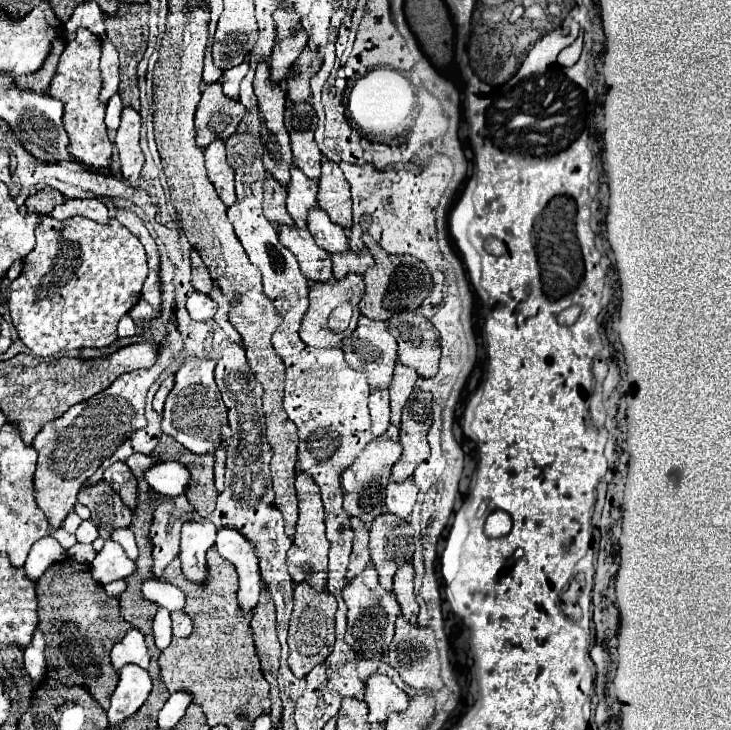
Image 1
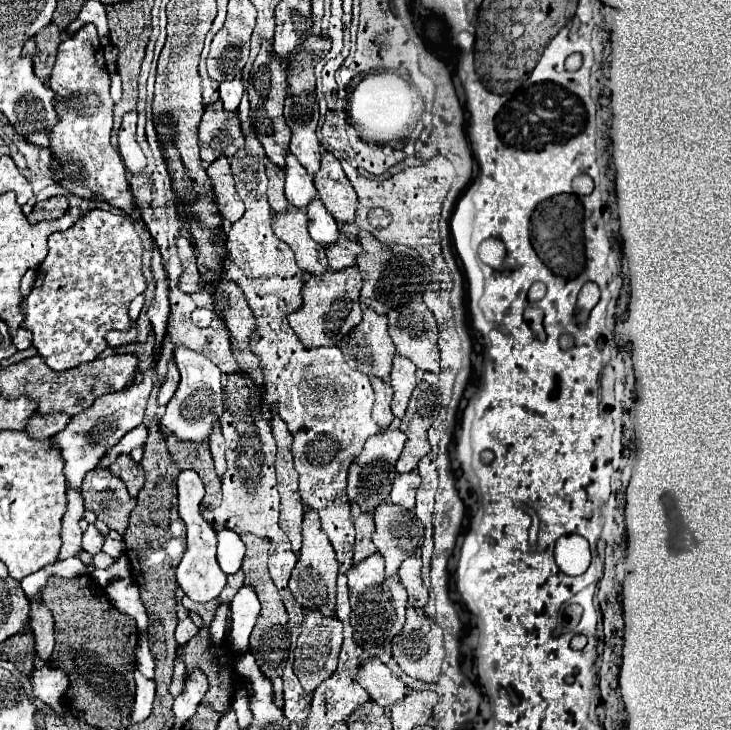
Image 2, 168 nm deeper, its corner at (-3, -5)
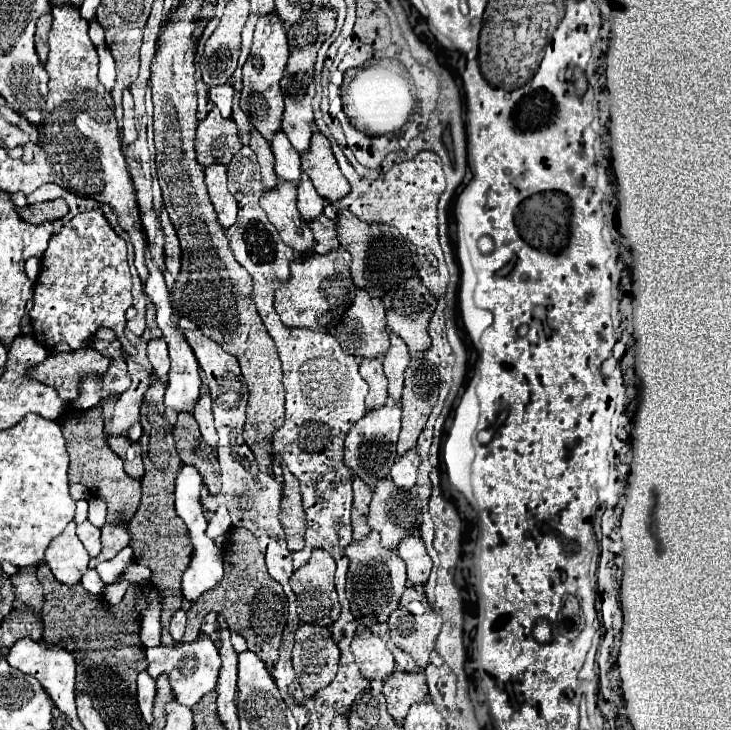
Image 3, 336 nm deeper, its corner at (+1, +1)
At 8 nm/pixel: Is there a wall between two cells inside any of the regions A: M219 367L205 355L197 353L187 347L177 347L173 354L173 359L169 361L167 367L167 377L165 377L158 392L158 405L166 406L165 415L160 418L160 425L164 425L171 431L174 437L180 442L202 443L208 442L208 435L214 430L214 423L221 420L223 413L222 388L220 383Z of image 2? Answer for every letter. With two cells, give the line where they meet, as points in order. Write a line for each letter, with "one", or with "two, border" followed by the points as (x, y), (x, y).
A: two, border (173, 358), (179, 379), (176, 389), (166, 403), (166, 406)

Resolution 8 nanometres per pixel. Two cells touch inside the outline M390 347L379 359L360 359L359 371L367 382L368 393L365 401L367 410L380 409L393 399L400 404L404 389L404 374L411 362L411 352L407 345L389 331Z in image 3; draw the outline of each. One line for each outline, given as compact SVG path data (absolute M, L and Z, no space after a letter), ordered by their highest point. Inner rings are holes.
M389 331L390 347L382 357L384 373L388 380L388 398L393 399L394 404L400 404L404 389L404 374L411 362L411 352L407 345Z
M360 359L359 371L368 386L365 401L367 410L380 409L388 404L388 380L384 373L382 360Z

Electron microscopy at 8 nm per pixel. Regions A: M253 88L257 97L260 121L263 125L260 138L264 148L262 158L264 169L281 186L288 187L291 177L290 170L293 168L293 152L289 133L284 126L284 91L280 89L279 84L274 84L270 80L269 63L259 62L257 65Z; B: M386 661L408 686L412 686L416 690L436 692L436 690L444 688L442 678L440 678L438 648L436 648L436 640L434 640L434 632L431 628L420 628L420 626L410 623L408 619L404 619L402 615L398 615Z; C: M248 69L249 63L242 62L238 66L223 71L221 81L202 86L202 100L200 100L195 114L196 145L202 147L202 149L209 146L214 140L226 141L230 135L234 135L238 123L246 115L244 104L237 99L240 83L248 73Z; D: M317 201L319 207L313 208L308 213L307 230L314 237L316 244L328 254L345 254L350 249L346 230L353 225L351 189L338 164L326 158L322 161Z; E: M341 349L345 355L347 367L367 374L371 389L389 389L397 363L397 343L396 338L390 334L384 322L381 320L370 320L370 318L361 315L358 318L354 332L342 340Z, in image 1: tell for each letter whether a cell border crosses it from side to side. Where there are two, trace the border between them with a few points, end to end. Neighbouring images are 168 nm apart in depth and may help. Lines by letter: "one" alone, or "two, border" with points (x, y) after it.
A: one
B: one
C: two, border (221, 81), (222, 91), (236, 99)
D: two, border (319, 206), (333, 222), (345, 230)
E: one

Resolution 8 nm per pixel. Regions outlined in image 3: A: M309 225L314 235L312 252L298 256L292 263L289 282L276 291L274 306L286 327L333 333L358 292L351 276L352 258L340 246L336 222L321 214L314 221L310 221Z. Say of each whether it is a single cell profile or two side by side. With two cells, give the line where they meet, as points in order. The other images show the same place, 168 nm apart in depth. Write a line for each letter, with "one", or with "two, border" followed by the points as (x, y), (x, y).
A: two, border (339, 245), (337, 248), (324, 254), (312, 252)

